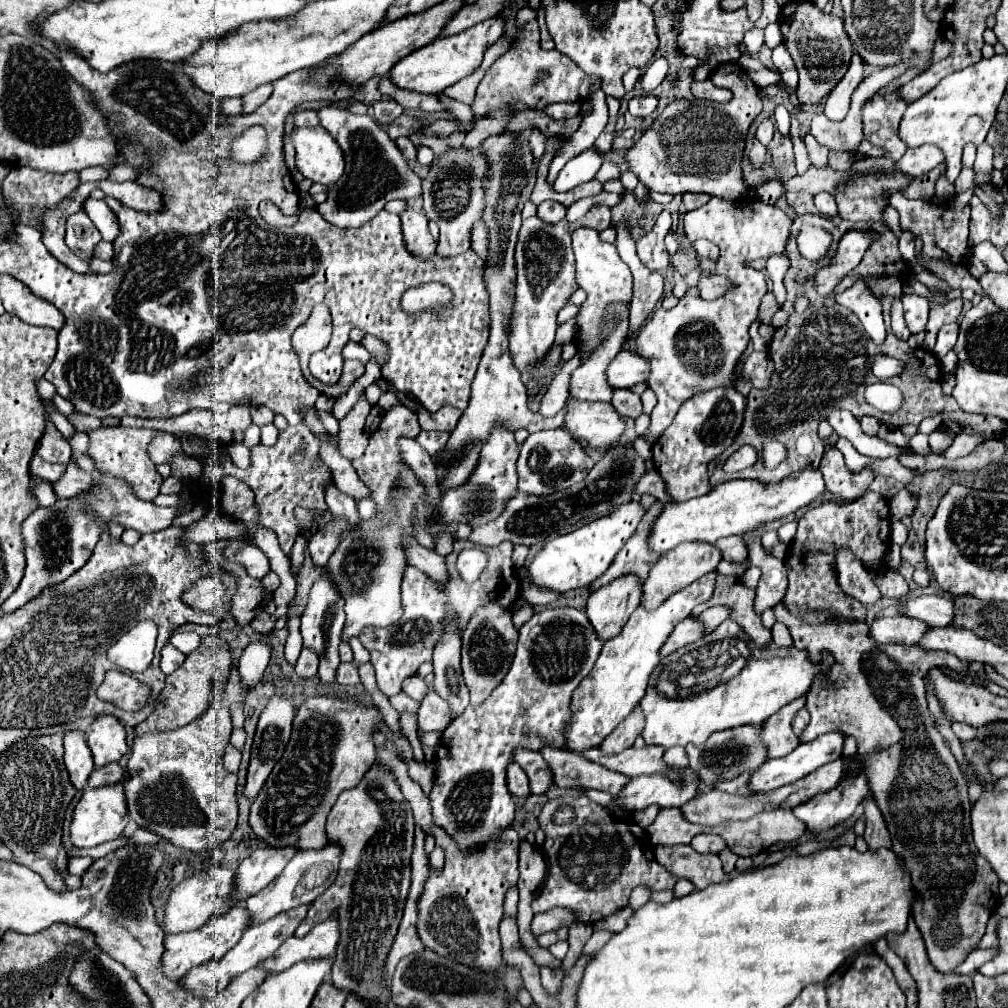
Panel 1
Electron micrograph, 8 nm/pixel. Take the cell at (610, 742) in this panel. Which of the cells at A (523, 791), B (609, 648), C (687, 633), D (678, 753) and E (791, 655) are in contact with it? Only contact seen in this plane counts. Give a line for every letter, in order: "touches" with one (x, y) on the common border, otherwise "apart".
A: apart
B: touches (618, 724)
C: apart
D: apart
E: touches (644, 718)

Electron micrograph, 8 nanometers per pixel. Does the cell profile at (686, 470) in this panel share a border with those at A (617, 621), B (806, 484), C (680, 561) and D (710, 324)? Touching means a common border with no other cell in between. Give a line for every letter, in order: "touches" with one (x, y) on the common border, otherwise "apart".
A: apart
B: touches (692, 497)
C: apart
D: touches (686, 400)

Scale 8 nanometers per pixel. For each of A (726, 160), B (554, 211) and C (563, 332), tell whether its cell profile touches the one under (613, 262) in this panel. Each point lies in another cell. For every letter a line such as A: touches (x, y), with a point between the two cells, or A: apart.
A: apart
B: apart
C: touches (576, 326)

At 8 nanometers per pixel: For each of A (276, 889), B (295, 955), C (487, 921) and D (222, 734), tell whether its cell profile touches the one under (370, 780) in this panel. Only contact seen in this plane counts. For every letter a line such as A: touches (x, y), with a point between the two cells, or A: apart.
A: touches (337, 871)
B: touches (321, 921)
C: touches (401, 789)
D: apart

